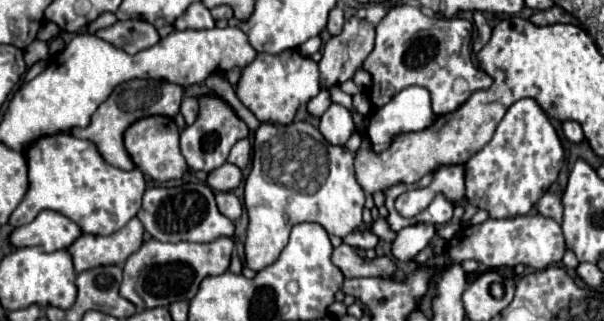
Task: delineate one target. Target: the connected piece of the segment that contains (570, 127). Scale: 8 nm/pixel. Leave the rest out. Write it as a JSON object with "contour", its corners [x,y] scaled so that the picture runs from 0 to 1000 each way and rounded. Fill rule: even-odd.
{"contour":[[[942,374],[942,380],[935,380],[935,424],[939,424],[942,442],[959,449],[965,436],[965,405],[962,405],[962,393],[955,380]]]}

